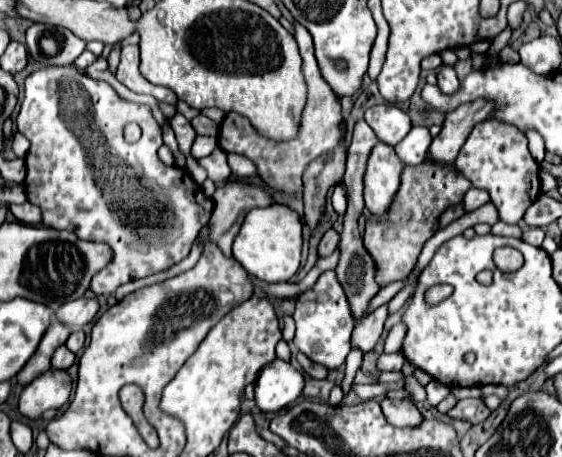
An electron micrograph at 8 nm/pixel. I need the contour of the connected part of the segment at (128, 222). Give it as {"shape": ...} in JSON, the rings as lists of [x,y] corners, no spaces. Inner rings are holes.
{"shape":[[[73,66],[43,68],[27,76],[25,100],[17,116],[17,128],[31,142],[25,156],[25,190],[27,200],[41,208],[41,224],[55,230],[75,232],[81,240],[105,242],[115,252],[115,260],[91,280],[91,292],[95,296],[111,296],[121,284],[165,272],[173,264],[181,262],[189,254],[199,230],[211,218],[213,200],[201,192],[201,186],[195,184],[189,174],[187,184],[183,184],[185,172],[177,166],[165,166],[159,160],[157,150],[163,146],[163,138],[151,108],[147,104],[123,100],[111,84],[91,80]],[[127,122],[137,122],[143,130],[141,140],[135,144],[127,144],[123,140],[123,126]],[[131,170],[137,170],[135,174],[143,184],[139,180],[137,184],[131,184],[129,180],[125,184],[121,182],[121,176],[133,174]]]}

